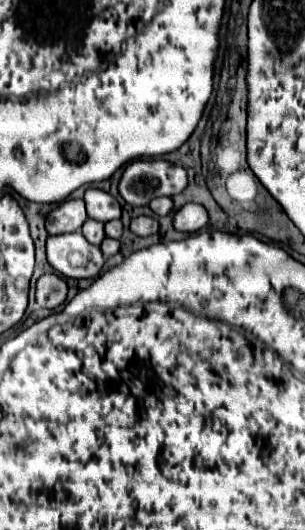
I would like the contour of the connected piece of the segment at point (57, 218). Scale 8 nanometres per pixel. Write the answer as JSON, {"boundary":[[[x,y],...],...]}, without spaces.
{"boundary":[[[68,199],[48,213],[46,231],[50,235],[74,233],[82,227],[86,217],[88,215],[86,215],[86,209],[84,209],[84,201],[82,199]]]}

